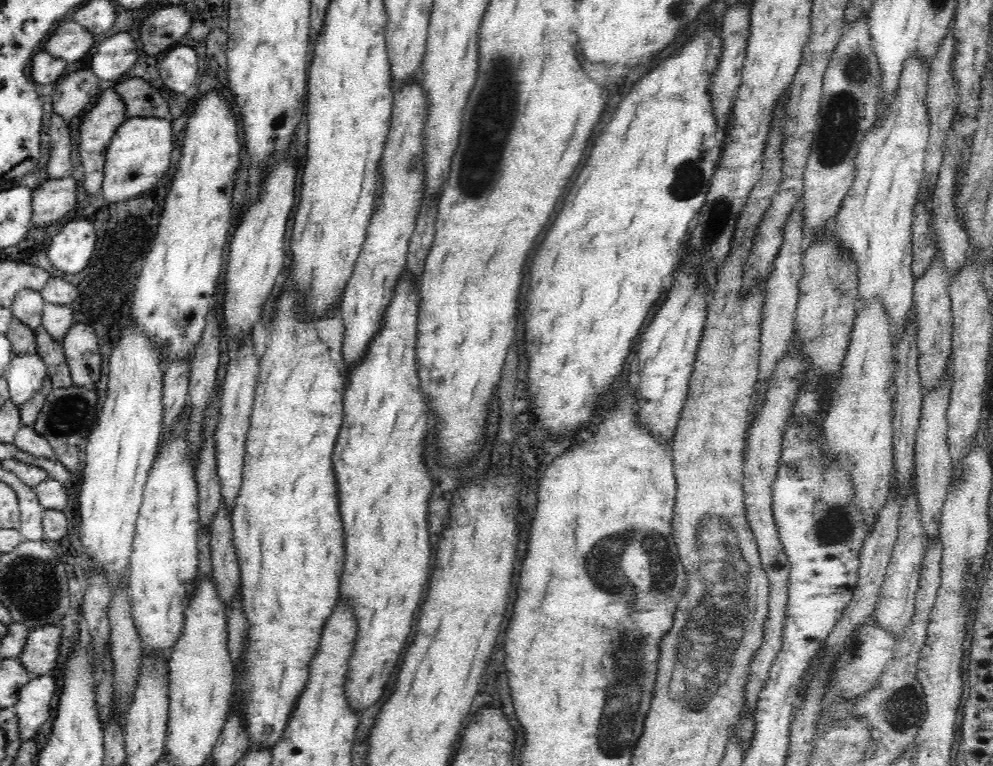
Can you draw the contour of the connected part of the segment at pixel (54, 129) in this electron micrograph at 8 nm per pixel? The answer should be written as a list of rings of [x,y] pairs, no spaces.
[[[54,114],[50,118],[50,158],[46,164],[48,179],[62,179],[71,176],[72,171],[72,134],[69,121]]]

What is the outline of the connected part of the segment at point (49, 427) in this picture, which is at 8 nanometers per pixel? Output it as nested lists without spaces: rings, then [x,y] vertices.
[[[72,385],[68,388],[53,387],[42,406],[33,427],[40,436],[52,445],[56,459],[71,473],[81,469],[80,457],[83,455],[80,446],[87,444],[87,436],[95,429],[94,424],[99,417],[98,392],[82,386]]]

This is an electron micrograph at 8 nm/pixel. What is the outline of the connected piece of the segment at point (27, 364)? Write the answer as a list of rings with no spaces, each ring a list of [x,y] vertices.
[[[38,353],[13,355],[5,377],[10,400],[20,406],[42,388],[47,377],[47,366]]]

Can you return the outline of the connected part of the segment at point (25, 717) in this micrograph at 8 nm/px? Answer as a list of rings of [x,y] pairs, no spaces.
[[[52,674],[35,676],[27,683],[20,690],[18,703],[14,706],[22,742],[34,738],[38,728],[48,720],[50,702],[57,689]]]

